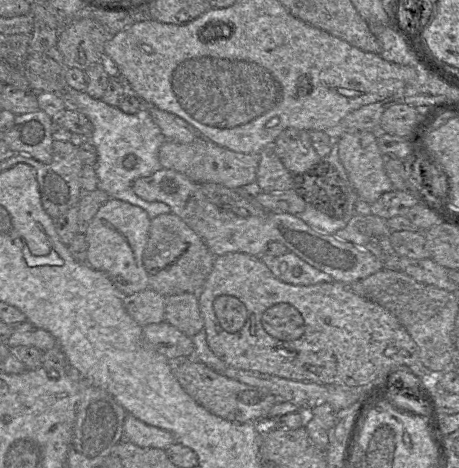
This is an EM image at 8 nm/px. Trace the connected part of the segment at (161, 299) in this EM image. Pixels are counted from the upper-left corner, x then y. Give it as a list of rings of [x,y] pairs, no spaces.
[[[152,289],[123,297],[126,311],[142,327],[165,321],[165,301],[166,296]]]

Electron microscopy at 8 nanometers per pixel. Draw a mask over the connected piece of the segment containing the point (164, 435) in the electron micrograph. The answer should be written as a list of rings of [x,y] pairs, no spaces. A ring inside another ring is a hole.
[[[126,413],[123,424],[124,439],[141,447],[166,449],[174,444],[174,435],[164,429],[148,425],[130,413]]]

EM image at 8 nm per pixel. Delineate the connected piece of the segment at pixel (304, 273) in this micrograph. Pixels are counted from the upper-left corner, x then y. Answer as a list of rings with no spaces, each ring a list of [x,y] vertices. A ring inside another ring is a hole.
[[[292,252],[282,256],[262,254],[259,258],[276,278],[288,284],[309,286],[334,281],[330,275],[309,265]]]

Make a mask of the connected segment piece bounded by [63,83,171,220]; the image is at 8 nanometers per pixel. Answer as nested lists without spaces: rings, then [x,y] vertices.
[[[64,83],[63,98],[68,106],[81,111],[93,125],[91,137],[72,133],[70,142],[76,147],[90,140],[97,149],[98,161],[94,166],[99,179],[98,188],[104,190],[111,198],[128,202],[143,208],[152,219],[161,214],[171,212],[170,207],[163,202],[148,202],[137,196],[133,191],[133,182],[142,177],[149,177],[163,169],[158,152],[167,140],[159,126],[154,122],[148,106],[142,103],[142,108],[135,114],[124,113],[120,108],[111,106],[101,99],[89,96],[85,91],[78,91]]]

